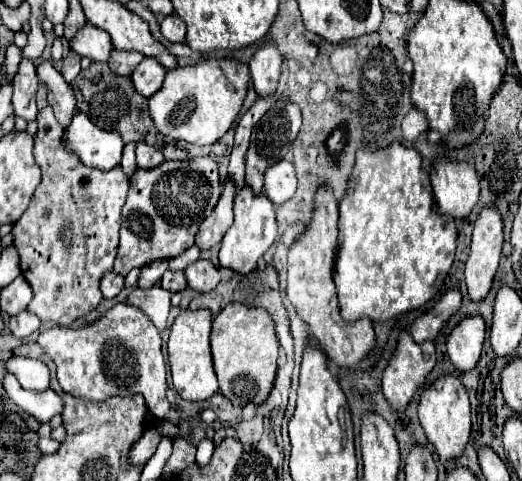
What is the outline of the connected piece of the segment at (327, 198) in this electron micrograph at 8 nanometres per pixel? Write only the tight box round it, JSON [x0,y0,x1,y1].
[286,191,376,369]

